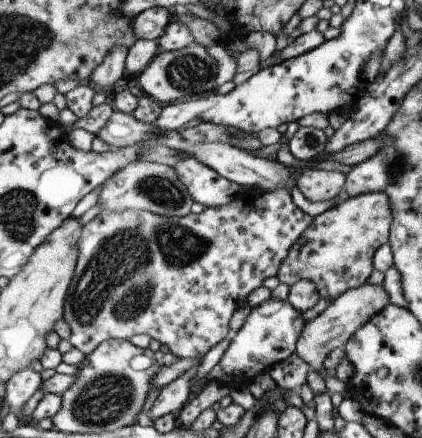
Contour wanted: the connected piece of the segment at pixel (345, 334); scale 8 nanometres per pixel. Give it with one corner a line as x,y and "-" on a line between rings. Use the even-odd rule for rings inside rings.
364,282
358,287
353,287
342,292
337,298
334,298
329,305
320,312
315,318
307,321
303,325
303,330
296,340
295,354
306,362
310,369
316,371
323,379
326,390
330,394
338,393
342,395
347,385
338,380
335,376
329,376
323,368
323,360
328,352
333,348
342,348
349,340
349,337
362,324
365,324
374,314
377,314
387,303
389,299
387,293
381,285
372,285

